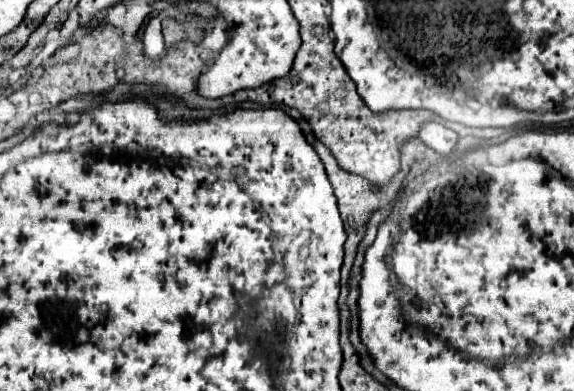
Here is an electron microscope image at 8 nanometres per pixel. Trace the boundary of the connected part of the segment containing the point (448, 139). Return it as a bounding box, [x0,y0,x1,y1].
[418,122,458,154]

